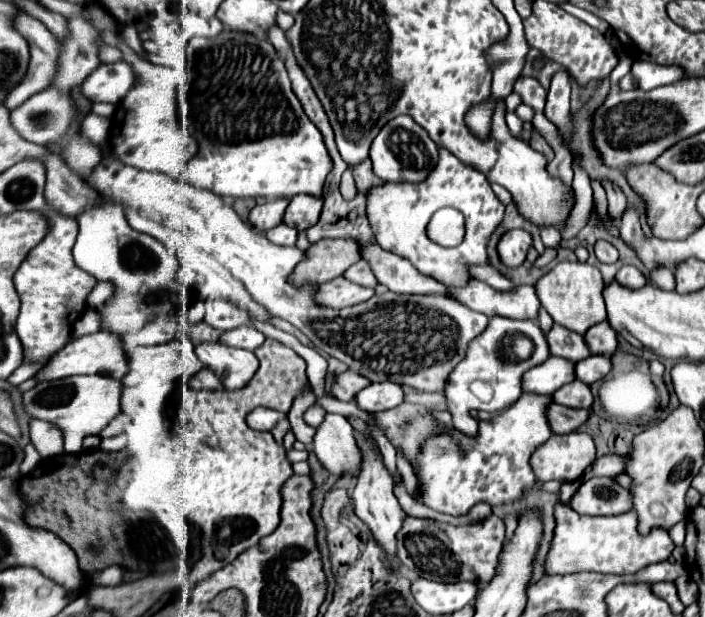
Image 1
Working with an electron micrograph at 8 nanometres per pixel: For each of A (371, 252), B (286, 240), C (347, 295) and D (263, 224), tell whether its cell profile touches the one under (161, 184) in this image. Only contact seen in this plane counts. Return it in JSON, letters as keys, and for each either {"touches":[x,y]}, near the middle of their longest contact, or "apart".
{"A":{"touches":[417,294]},"B":{"touches":[276,244]},"C":{"touches":[337,308]},"D":{"touches":[253,228]}}

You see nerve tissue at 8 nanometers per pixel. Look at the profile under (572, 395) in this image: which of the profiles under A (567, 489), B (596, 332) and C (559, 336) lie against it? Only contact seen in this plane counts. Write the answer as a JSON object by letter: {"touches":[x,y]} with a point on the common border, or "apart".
{"A":"apart","B":"apart","C":"apart"}

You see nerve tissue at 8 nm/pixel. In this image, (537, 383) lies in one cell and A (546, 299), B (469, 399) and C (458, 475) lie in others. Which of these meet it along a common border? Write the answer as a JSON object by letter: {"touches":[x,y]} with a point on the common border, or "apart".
{"A":"apart","B":{"touches":[527,370]},"C":{"touches":[537,394]}}

